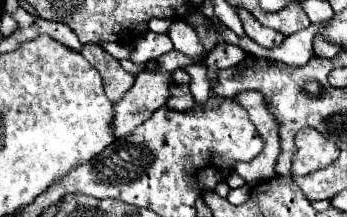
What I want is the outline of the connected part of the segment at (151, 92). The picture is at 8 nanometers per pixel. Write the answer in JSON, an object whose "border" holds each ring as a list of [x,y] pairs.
{"border":[[[167,52],[163,54],[159,60],[155,60],[157,68],[155,70],[143,70],[137,74],[137,80],[133,84],[133,88],[115,104],[115,136],[121,138],[125,134],[129,134],[133,128],[137,128],[139,124],[143,124],[157,108],[161,108],[167,98],[171,96],[171,88],[173,88],[173,72],[177,68],[187,68],[191,64],[197,64],[201,60],[191,60],[189,56],[185,56],[183,52]]]}

